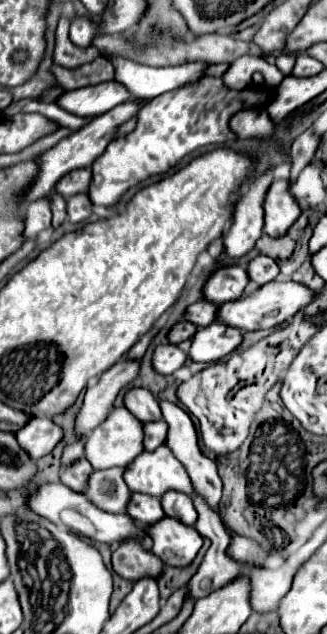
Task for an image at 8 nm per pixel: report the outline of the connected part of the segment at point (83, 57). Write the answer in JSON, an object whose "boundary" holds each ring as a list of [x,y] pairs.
{"boundary":[[[63,16],[59,20],[57,26],[57,44],[55,44],[55,64],[65,66],[65,68],[77,68],[83,66],[91,60],[95,60],[99,56],[97,48],[89,46],[89,48],[79,48],[73,46],[69,40],[69,24],[71,24],[71,16]]]}

